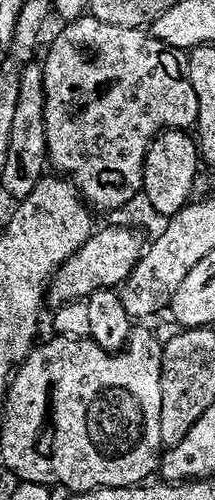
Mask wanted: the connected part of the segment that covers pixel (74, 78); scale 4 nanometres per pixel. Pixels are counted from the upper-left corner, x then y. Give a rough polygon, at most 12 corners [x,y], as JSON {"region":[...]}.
{"region":[[85,16],[44,67],[48,161],[89,207],[141,197],[198,120],[187,57]]}

